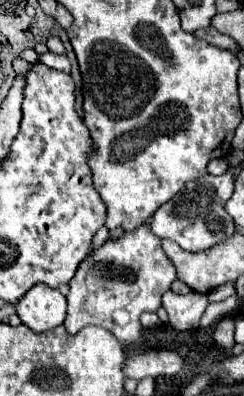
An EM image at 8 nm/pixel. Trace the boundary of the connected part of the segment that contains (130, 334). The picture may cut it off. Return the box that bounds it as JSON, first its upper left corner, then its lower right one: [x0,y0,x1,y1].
[65,226,175,350]

